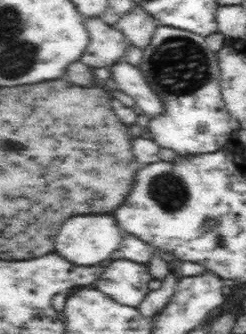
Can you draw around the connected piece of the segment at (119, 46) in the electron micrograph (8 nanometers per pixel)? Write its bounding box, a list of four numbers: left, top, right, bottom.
[80,16,129,68]

